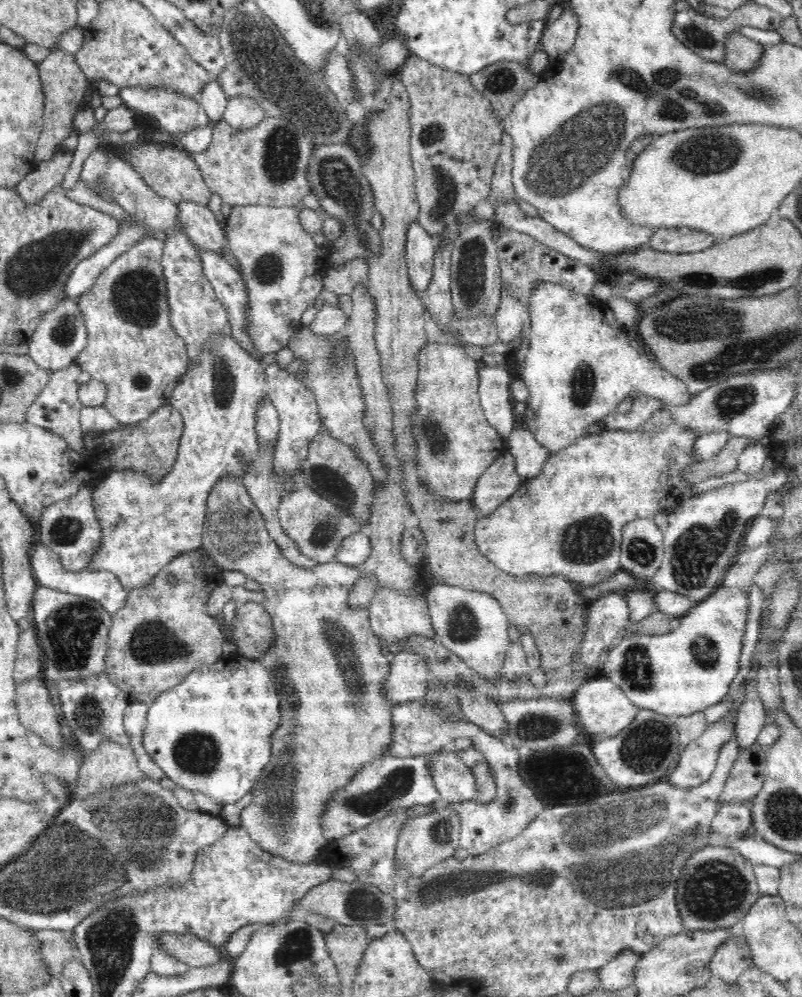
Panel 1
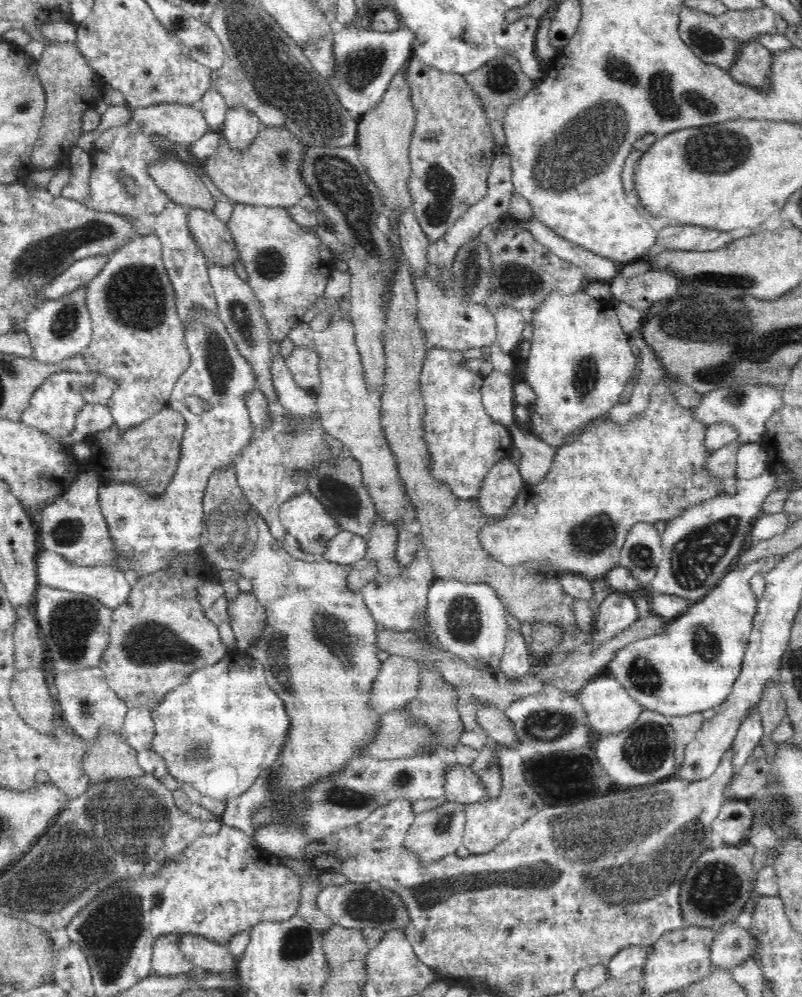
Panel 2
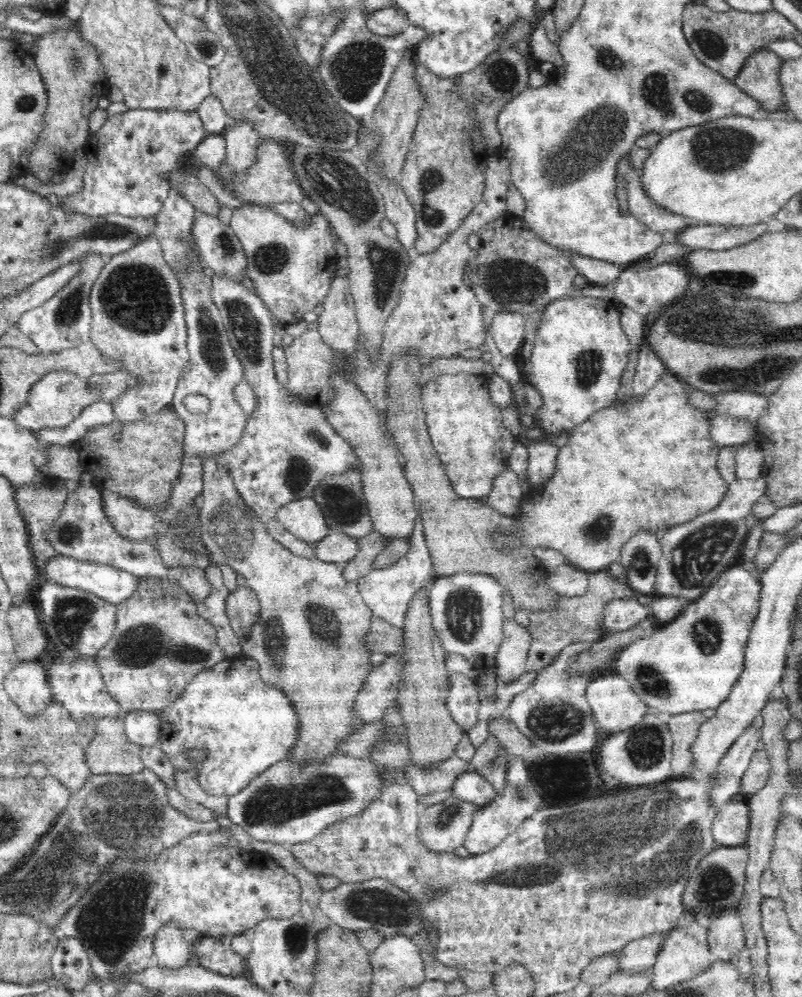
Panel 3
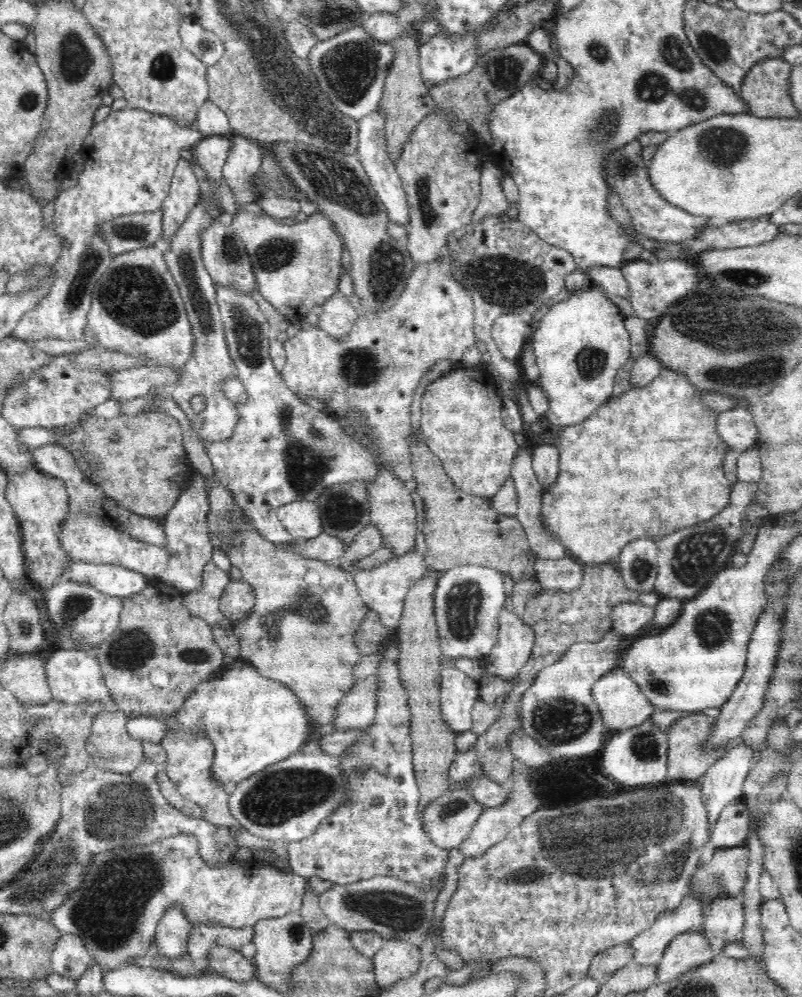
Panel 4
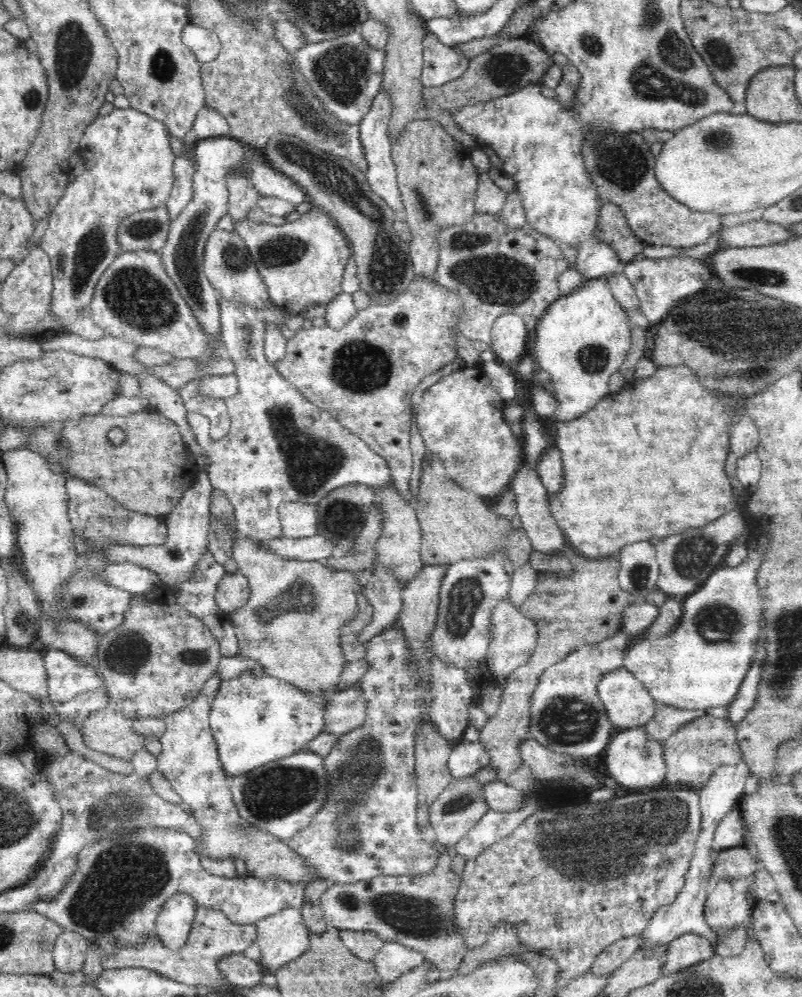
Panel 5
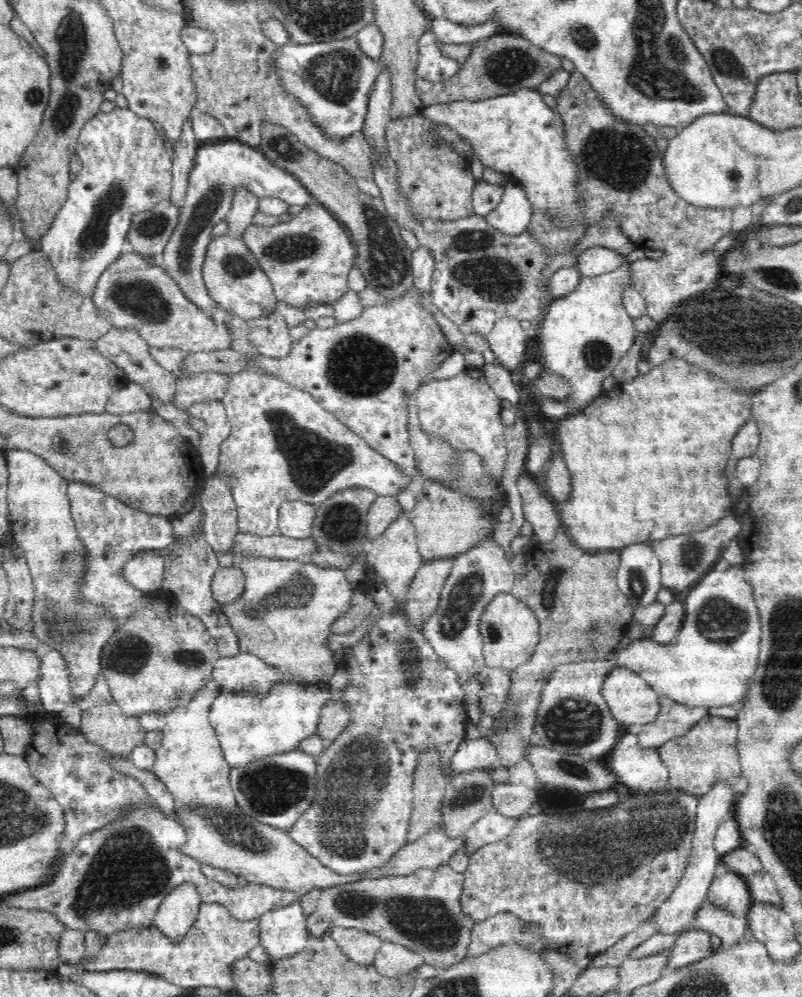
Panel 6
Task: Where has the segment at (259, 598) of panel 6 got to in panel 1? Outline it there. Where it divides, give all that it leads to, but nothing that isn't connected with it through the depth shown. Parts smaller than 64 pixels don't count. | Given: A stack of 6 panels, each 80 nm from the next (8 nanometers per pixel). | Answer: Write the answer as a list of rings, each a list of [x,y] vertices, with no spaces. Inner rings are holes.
[[[220,478],[220,482],[212,488],[206,500],[206,520],[203,524],[202,549],[206,554],[210,555],[220,568],[226,570],[238,570],[243,572],[248,580],[256,580],[263,586],[262,593],[266,595],[266,602],[264,608],[266,612],[272,615],[272,625],[274,625],[274,633],[276,641],[269,649],[269,652],[259,661],[265,666],[266,671],[270,674],[270,678],[276,687],[278,697],[280,698],[280,715],[279,725],[274,730],[271,736],[271,757],[269,764],[262,770],[258,776],[256,783],[252,787],[252,798],[249,805],[241,812],[239,827],[243,828],[254,840],[256,844],[264,852],[270,852],[274,856],[279,856],[281,859],[290,861],[294,864],[308,864],[315,861],[320,856],[320,852],[328,846],[329,840],[324,837],[324,829],[322,829],[322,814],[326,810],[326,804],[330,802],[330,798],[342,790],[346,784],[350,783],[354,776],[357,776],[365,765],[370,765],[372,760],[386,757],[390,746],[392,746],[392,732],[394,732],[394,725],[392,725],[393,706],[387,702],[385,696],[384,682],[389,678],[391,660],[390,656],[382,654],[380,646],[380,638],[374,635],[369,621],[368,608],[356,608],[352,610],[349,607],[348,599],[350,588],[354,586],[354,582],[361,576],[361,570],[358,567],[353,567],[347,564],[342,564],[336,560],[332,562],[324,562],[324,564],[316,564],[312,570],[300,568],[292,564],[280,550],[280,547],[272,540],[267,528],[265,527],[265,520],[263,519],[260,509],[254,505],[250,493],[246,490],[242,479],[240,478]]]

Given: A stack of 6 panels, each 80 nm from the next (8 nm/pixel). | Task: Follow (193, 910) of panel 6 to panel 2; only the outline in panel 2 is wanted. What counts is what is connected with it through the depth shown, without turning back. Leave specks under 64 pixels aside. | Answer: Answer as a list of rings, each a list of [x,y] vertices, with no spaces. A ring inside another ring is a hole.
[[[168,932],[168,934],[158,936],[154,943],[151,970],[160,976],[171,975],[173,977],[174,975],[181,975],[195,967],[180,952],[178,936],[178,933]]]

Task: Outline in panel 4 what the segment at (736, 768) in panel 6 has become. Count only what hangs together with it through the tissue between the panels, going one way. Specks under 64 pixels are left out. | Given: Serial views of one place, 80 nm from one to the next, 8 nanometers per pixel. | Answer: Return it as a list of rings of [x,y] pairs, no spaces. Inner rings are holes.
[[[690,713],[681,716],[670,725],[667,730],[668,735],[668,767],[667,782],[690,782],[695,783],[702,775],[714,766],[715,762],[731,747],[736,746],[740,741],[740,737],[730,740],[728,744],[724,744],[723,748],[716,748],[714,752],[707,752],[703,748],[703,742],[709,737],[711,728],[715,723],[715,718],[708,717],[704,713]]]

